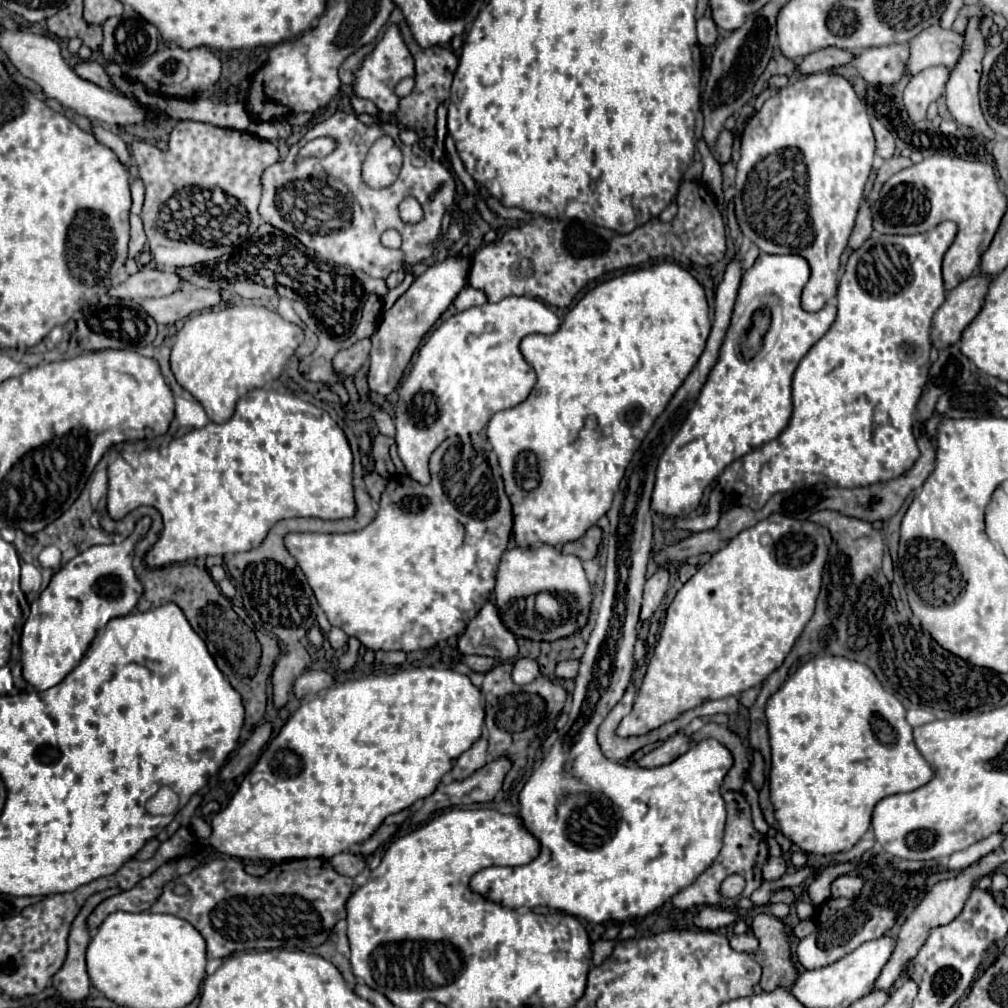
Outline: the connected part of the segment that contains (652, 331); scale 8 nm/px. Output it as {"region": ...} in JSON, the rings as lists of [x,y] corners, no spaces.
{"region":[[[661,262],[589,290],[555,334],[523,338],[521,352],[537,372],[537,384],[525,402],[497,412],[487,426],[513,506],[513,538],[519,548],[575,542],[607,514],[635,450],[699,360],[710,334],[710,319],[701,284],[675,262]]]}

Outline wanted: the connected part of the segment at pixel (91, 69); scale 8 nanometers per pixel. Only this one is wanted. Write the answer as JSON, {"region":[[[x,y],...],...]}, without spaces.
{"region":[[[81,60],[79,64],[75,64],[75,72],[77,72],[81,78],[85,78],[85,80],[89,80],[89,82],[101,86],[101,88],[113,90],[113,86],[111,86],[111,82],[109,82],[109,76],[105,74],[103,66],[97,64],[97,62],[85,62],[85,60]]]}

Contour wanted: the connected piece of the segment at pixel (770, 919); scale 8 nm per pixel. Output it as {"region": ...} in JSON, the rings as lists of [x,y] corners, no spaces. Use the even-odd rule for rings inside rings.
{"region":[[[757,914],[753,918],[753,934],[759,940],[755,960],[763,968],[761,988],[765,992],[777,990],[779,986],[791,986],[795,980],[795,966],[791,964],[789,936],[785,924],[769,914]]]}

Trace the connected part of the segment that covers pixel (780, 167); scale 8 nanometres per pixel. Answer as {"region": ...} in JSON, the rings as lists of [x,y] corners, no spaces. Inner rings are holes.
{"region":[[[823,72],[807,74],[777,90],[751,118],[741,136],[741,158],[737,162],[737,220],[743,234],[767,254],[799,254],[811,266],[811,278],[803,288],[803,310],[817,312],[837,294],[841,254],[855,226],[865,182],[875,158],[875,136],[865,104],[843,76]]]}

